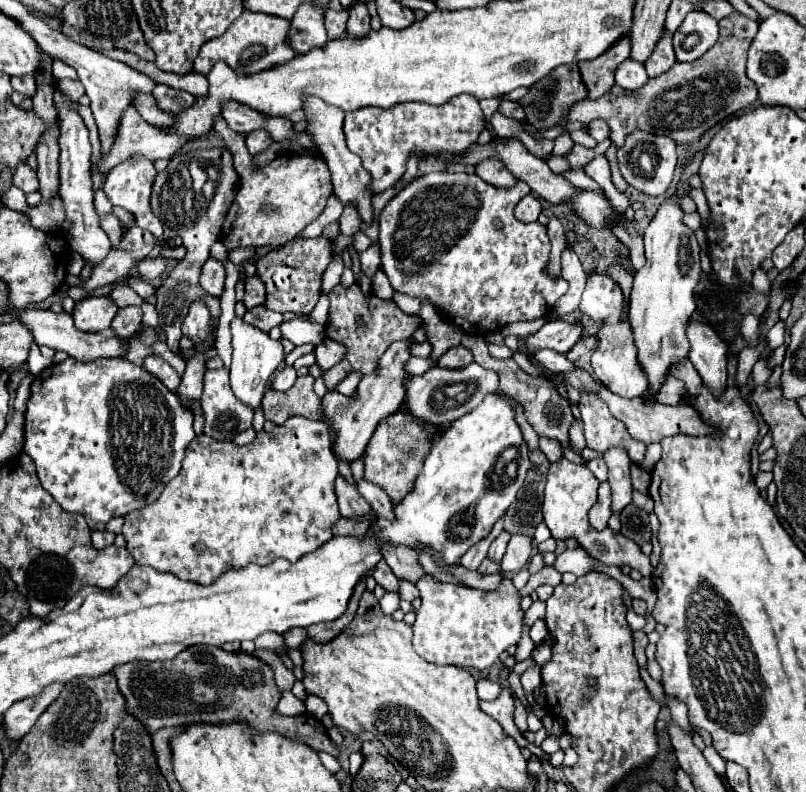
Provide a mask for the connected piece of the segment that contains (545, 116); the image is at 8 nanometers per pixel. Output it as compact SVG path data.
M578 64L554 68L542 82L530 86L530 92L520 100L526 110L526 122L534 128L552 128L562 120L570 102L582 100L588 94Z

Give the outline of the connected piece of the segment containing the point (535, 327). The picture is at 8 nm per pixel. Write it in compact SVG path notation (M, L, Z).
M538 318L538 320L518 321L515 323L507 324L500 329L504 337L515 335L519 338L525 338L530 334L536 333L546 322L548 318Z

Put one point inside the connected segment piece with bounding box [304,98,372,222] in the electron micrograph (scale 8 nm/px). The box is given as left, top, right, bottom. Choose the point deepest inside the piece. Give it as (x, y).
(350, 179)

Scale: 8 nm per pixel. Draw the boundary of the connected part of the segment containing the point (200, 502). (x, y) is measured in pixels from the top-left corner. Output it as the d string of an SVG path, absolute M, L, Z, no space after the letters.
M292 416L288 418L282 426L276 426L272 432L258 432L256 440L248 446L236 446L234 442L218 442L214 438L204 436L196 436L190 446L186 448L186 456L182 462L182 470L178 474L178 478L174 478L164 492L160 494L160 498L156 502L152 502L150 506L128 514L124 520L124 538L126 538L126 548L132 554L136 564L146 564L152 566L154 570L160 572L172 572L182 580L194 580L198 584L210 584L214 582L214 578L218 578L218 574L222 574L222 570L226 570L226 566L246 566L246 564L270 564L276 558L286 558L290 562L296 562L300 556L316 550L316 546L322 546L324 542L328 542L333 537L332 526L334 522L340 520L340 510L336 504L336 492L334 492L334 482L338 476L338 462L332 454L330 448L330 434L328 434L328 424L326 422L316 422L316 420L308 420L304 416Z

